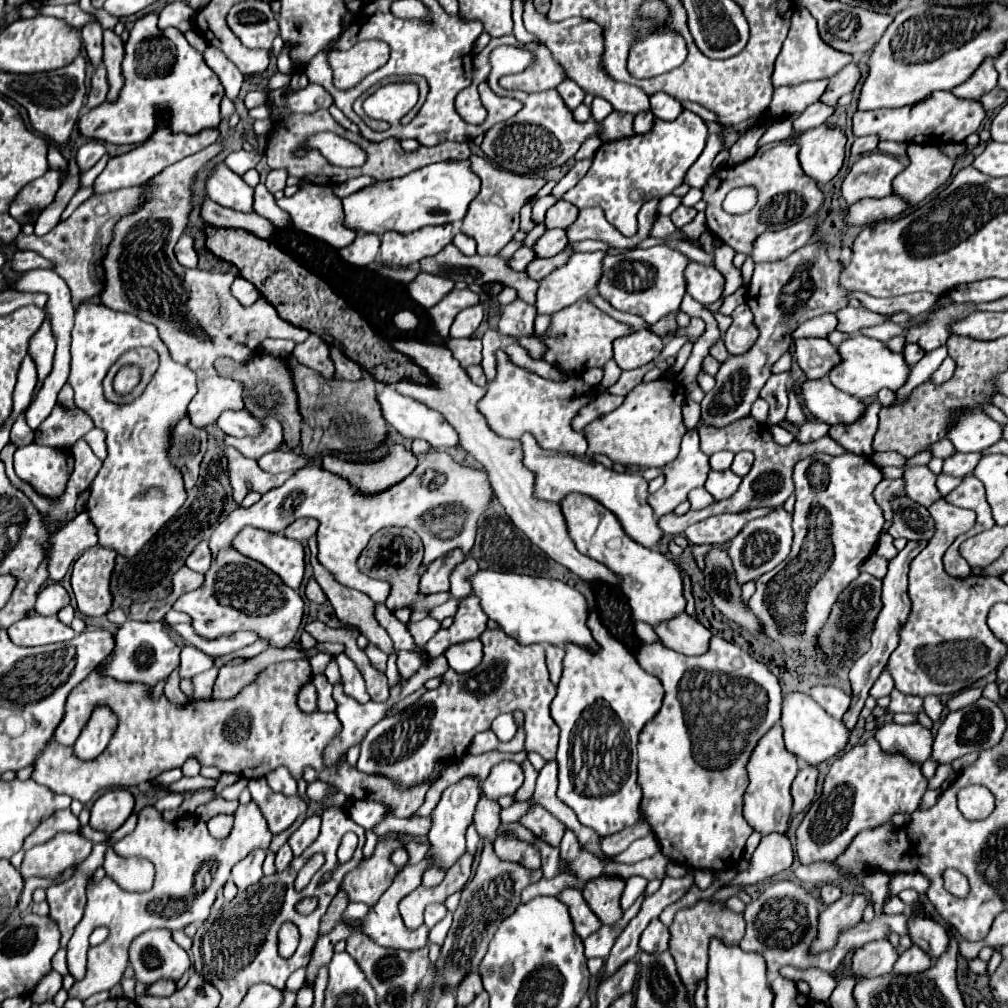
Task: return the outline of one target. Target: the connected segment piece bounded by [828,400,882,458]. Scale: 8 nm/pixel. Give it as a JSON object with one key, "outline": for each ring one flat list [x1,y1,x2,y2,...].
{"outline":[[875,400,862,420,854,422,854,424,838,424,838,426,830,426,830,432,828,436,832,440,836,440,842,448,846,448,848,452,854,452,854,454,862,454,866,458,870,458,874,454,872,450,872,438,874,438,874,432,878,428,878,412,880,412,879,401]]}

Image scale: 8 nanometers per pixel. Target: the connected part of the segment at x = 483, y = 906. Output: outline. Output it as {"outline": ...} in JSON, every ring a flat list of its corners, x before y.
{"outline":[[484,798,484,802,478,802,476,814,474,814,476,830,478,830,480,836,486,838,486,846,484,846,484,852,480,856,480,864,476,868,474,878,460,892,460,904,458,904,458,908,454,912,452,928,450,928,450,932,448,932,448,936,444,940,444,946,440,950,440,956,438,956,438,960,434,964,434,974,432,974,430,980,422,980,418,984,416,998,422,1004,428,1004,428,1000,432,998,432,994,436,990,452,992,470,972,478,970,478,966,480,966,480,962,484,958,484,952,488,948,490,936,494,936,494,932,498,930,498,924,506,916,510,916,510,912,514,912,520,906,520,892,528,884,538,882,542,878,540,870,526,870,520,864,498,860,498,856,494,854,494,848,492,848,494,830,500,824,498,812,500,812,500,806,494,800]]}

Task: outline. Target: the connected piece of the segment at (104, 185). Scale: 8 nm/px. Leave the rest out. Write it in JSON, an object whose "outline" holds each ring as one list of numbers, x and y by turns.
{"outline":[[164,124,158,126,158,130,154,132,154,136,150,140,146,140,142,146,138,146,136,150,132,152,126,152,122,156,114,156,108,160,106,168,102,170,102,174,96,178,94,182,94,194,106,194,106,192,112,192,112,190,118,190,118,188,128,188,128,186,138,186,138,184,144,184,146,180,150,180,152,176,156,176,158,172,162,172,166,166,194,154,194,152,200,152,202,148,214,144,218,140,220,132,218,128,210,128,210,130,204,130,200,134,174,134,170,132]]}

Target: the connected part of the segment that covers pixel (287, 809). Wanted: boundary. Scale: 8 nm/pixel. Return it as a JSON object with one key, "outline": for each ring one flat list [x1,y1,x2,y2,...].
{"outline":[[264,778,250,780,248,790,252,794,252,800,262,810,262,814,268,822,268,830,272,834,284,832,300,814,306,812,306,802,300,796,276,794,268,788]]}

